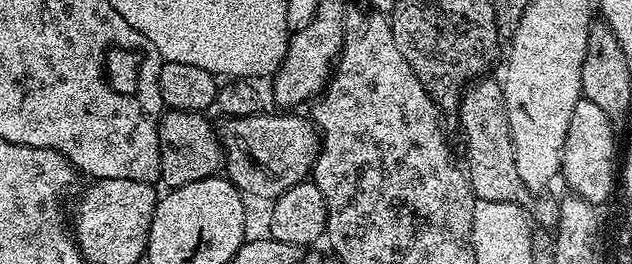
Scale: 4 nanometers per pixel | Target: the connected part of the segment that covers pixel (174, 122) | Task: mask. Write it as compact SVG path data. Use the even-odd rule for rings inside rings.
M164 110L159 116L159 174L168 188L189 185L189 181L216 178L225 167L225 143L206 114L198 111Z

